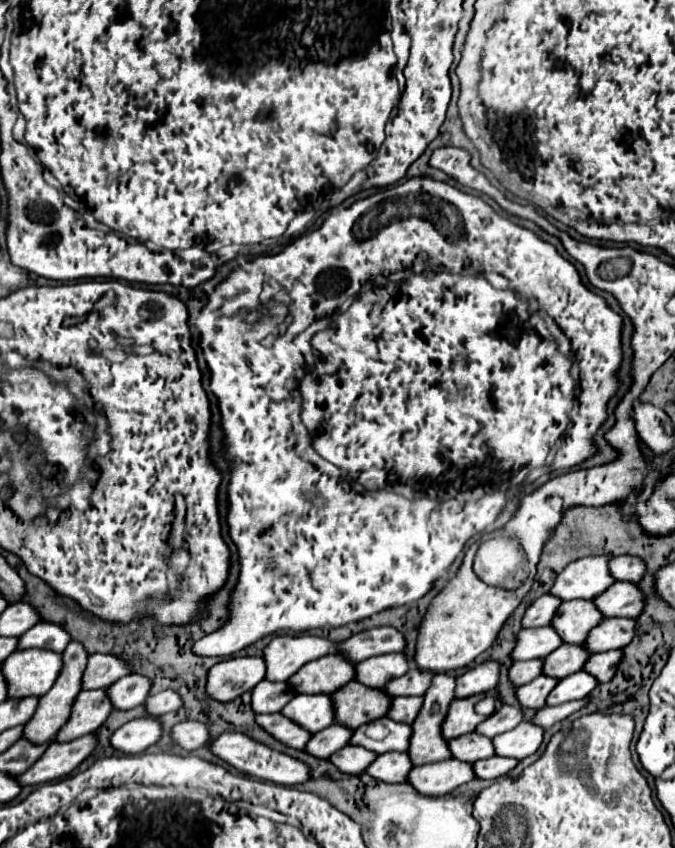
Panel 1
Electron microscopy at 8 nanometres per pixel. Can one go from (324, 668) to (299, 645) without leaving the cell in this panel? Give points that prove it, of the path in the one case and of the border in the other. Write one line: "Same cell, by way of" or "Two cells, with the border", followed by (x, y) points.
Two cells, with the border (287, 682), (288, 678), (298, 672), (304, 664), (312, 660), (319, 660), (334, 652)

